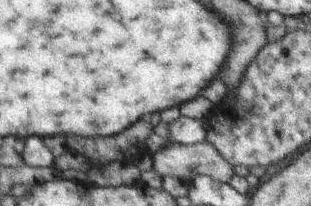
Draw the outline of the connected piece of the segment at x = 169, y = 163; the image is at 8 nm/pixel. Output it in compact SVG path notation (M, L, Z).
M207 138L192 145L167 143L152 155L152 168L162 177L179 177L188 186L196 176L205 175L229 183L235 175L233 166Z

